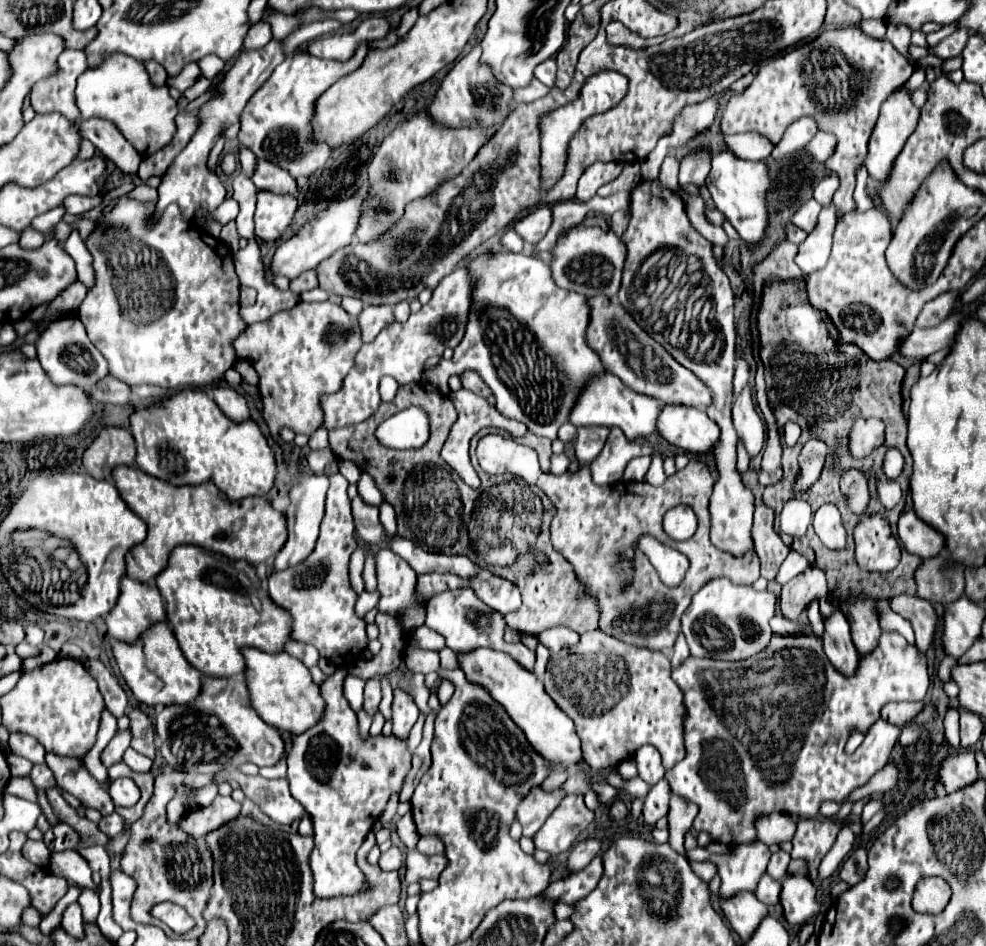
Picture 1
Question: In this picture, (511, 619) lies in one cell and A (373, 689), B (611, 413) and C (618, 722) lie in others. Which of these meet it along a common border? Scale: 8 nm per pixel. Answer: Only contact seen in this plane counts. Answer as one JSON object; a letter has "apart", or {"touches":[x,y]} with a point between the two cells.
{"A":"apart","B":"apart","C":{"touches":[589,630]}}

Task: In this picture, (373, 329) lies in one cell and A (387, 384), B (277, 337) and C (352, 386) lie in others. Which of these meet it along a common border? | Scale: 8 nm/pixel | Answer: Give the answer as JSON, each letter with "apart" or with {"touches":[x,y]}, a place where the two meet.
{"A":"apart","B":{"touches":[359,329]},"C":{"touches":[379,333]}}

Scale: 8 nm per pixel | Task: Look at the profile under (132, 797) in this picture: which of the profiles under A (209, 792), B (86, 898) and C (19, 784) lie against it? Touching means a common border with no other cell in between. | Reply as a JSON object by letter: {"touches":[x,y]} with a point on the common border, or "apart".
{"A":"apart","B":"apart","C":"apart"}

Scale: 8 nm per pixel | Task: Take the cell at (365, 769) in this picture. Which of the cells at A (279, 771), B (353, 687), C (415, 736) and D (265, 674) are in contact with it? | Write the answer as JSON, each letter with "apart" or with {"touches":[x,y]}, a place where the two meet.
{"A":{"touches":[286,766]},"B":{"touches":[343,693]},"C":{"touches":[407,746]},"D":{"touches":[322,715]}}

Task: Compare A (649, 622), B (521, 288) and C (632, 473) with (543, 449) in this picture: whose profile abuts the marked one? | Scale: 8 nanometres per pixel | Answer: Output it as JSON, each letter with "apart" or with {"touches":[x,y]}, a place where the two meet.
{"A":{"touches":[530,446]},"B":{"touches":[540,435]},"C":"apart"}

